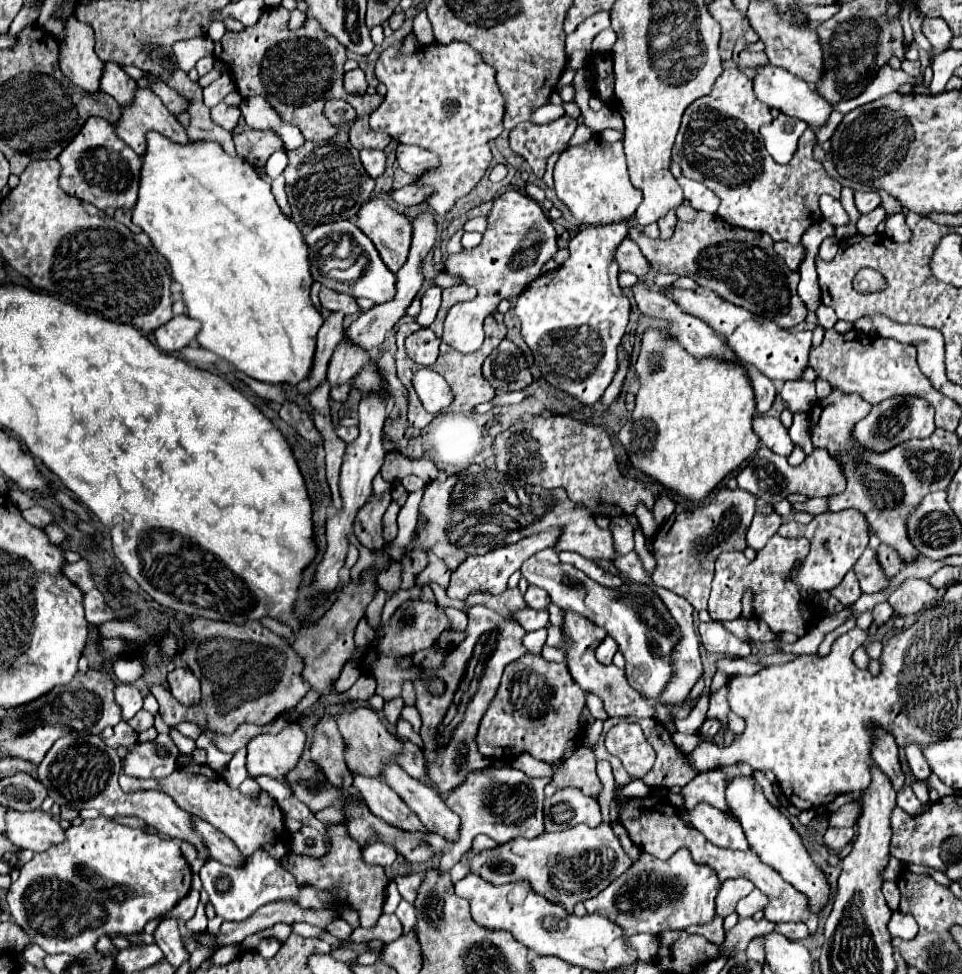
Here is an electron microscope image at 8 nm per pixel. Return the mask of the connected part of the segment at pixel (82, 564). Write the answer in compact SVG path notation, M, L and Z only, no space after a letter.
M78 561L78 563L70 563L64 565L64 575L70 577L70 581L74 581L82 591L92 591L96 587L94 577L90 573L90 563L88 561Z

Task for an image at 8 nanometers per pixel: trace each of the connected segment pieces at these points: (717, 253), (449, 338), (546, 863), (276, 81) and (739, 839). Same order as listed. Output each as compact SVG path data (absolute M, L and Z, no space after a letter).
M700 211L696 215L694 221L684 223L678 221L676 231L668 241L660 241L660 239L650 239L644 233L640 233L638 229L630 229L630 237L638 243L640 251L644 253L644 257L652 263L652 267L660 273L678 273L678 275L688 275L692 279L698 281L700 287L710 289L714 293L720 293L720 297L724 297L726 301L744 307L768 321L776 321L776 325L780 329L792 329L798 323L802 323L808 315L806 305L802 303L802 299L796 293L796 285L800 281L800 271L792 271L786 265L782 265L784 261L776 255L774 251L774 241L768 233L756 233L756 231L748 231L748 229L740 229L740 227L732 227L728 225L724 219L720 219L718 215L712 213L704 213Z
M506 191L494 199L488 213L488 227L482 243L474 249L464 249L446 259L446 273L460 277L470 287L478 289L474 301L456 303L444 321L441 340L460 353L473 353L484 341L484 319L494 313L502 299L516 297L538 275L542 265L556 253L556 231L542 211L540 203L520 191Z
M600 823L594 829L588 825L576 825L560 833L542 833L536 839L512 839L506 845L480 853L470 849L462 855L460 863L470 865L472 873L492 885L528 881L536 893L552 903L564 905L568 913L574 911L576 903L596 897L632 865L608 823Z
M278 7L278 9L266 9L264 17L254 25L254 27L246 27L242 31L228 31L216 45L214 45L214 57L224 61L228 65L228 71L232 73L234 77L234 83L236 83L236 89L238 93L248 99L248 97L254 97L254 95L262 95L272 107L274 111L290 125L296 125L300 127L302 135L308 139L308 141L314 141L314 143L322 143L324 139L330 137L330 129L326 133L326 119L322 115L322 107L328 99L344 99L348 101L354 109L356 109L356 125L352 125L350 129L350 143L356 147L356 149L384 149L388 143L390 143L390 137L384 135L384 133L374 133L370 127L368 127L368 115L382 103L382 97L376 93L376 95L350 95L344 91L342 87L342 77L344 77L344 69L342 69L342 63L346 61L346 49L332 37L332 49L328 47L328 37L322 33L320 29L320 23L318 21L312 21L308 19L306 25L300 29L300 31L290 31L288 29L288 17L290 17L290 11L284 9L284 7Z
M704 801L692 809L686 809L684 813L710 843L726 849L748 849L744 831L732 815L723 813Z

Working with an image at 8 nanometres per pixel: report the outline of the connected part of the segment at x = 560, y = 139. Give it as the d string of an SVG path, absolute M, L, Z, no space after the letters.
M560 117L548 125L534 125L530 121L526 123L520 123L516 125L512 131L510 131L510 147L512 151L520 153L528 165L532 167L532 173L540 179L544 175L544 169L546 169L546 159L556 153L556 151L564 151L568 149L568 141L570 141L570 117Z

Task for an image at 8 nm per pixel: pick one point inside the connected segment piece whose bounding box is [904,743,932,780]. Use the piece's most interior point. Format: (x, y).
(919, 766)

